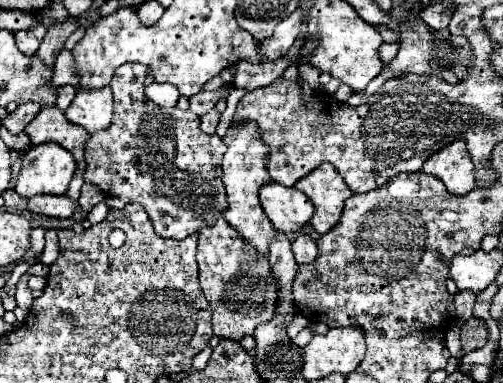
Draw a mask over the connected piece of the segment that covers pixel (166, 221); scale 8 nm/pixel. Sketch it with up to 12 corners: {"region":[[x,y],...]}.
{"region":[[143,64],[111,80],[83,178],[183,240],[227,208],[225,144],[159,108]]}

